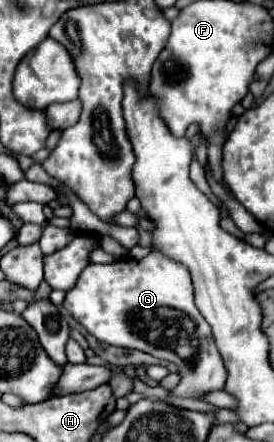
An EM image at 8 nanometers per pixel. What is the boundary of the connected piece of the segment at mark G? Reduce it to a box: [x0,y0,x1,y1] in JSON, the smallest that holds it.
[63,250,225,398]

